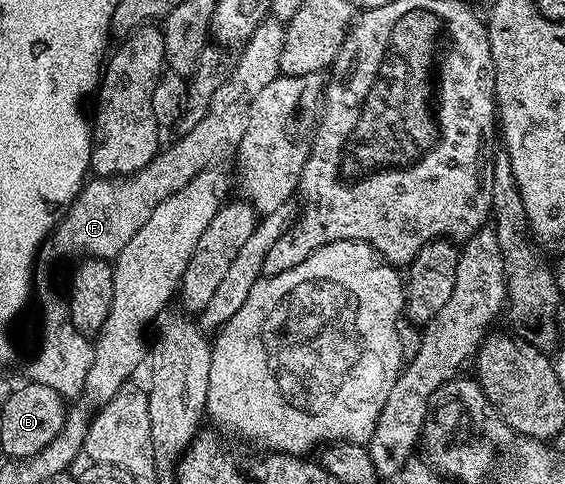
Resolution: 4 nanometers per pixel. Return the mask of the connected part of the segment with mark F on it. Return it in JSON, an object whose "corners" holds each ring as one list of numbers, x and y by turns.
{"corners":[[266,17,257,26,255,33,251,33,251,37,240,48,241,56,238,59,236,56,227,81,223,81,223,85,219,85,219,89,215,89,215,97,211,97,211,105,207,109,203,121,188,128,184,132,185,136,174,147,169,147,166,151,165,148,158,150,155,158,145,167,124,177,90,178,82,186,80,193,73,198,73,204,58,219,57,226,42,243,33,269,35,303,37,299,37,307,41,310,41,340,38,341,37,352,34,353,33,360,29,363,28,378,32,382,51,385,51,389,55,389,55,393,59,393,61,398,66,401,76,400,85,389,85,374,87,369,91,369,91,361,93,360,93,343,90,340,85,340,88,339,86,332,75,329,75,325,69,320,68,298,62,292,60,295,56,291,57,259,73,259,72,261,80,260,82,257,110,261,116,259,123,249,123,245,127,245,127,241,131,241,131,237,135,237,135,233,139,233,139,228,146,223,147,217,151,217,151,213,155,213,155,208,163,201,167,201,167,197,171,197,171,193,179,193,179,189,183,189,183,185,187,185,187,181,191,181,191,177,195,177,208,167,220,164,222,162,220,159,224,155,232,156,237,150,243,133,247,133,247,109,251,109,251,101,255,97,255,93,259,93,259,89,263,89,263,85,271,85,271,81,277,79,281,70,279,57,284,44,285,23,280,19]]}

